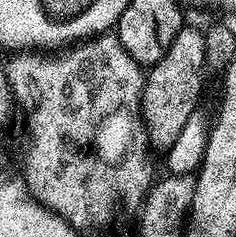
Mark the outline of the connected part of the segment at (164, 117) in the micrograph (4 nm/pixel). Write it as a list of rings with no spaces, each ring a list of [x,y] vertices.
[[[192,23],[185,24],[184,28],[174,35],[174,43],[170,43],[170,51],[158,59],[158,63],[151,66],[146,73],[144,84],[144,122],[148,127],[149,140],[153,146],[158,145],[162,151],[166,151],[182,132],[182,127],[201,104],[200,96],[204,93],[204,72],[210,66],[207,53],[207,39],[203,28],[195,29]]]

